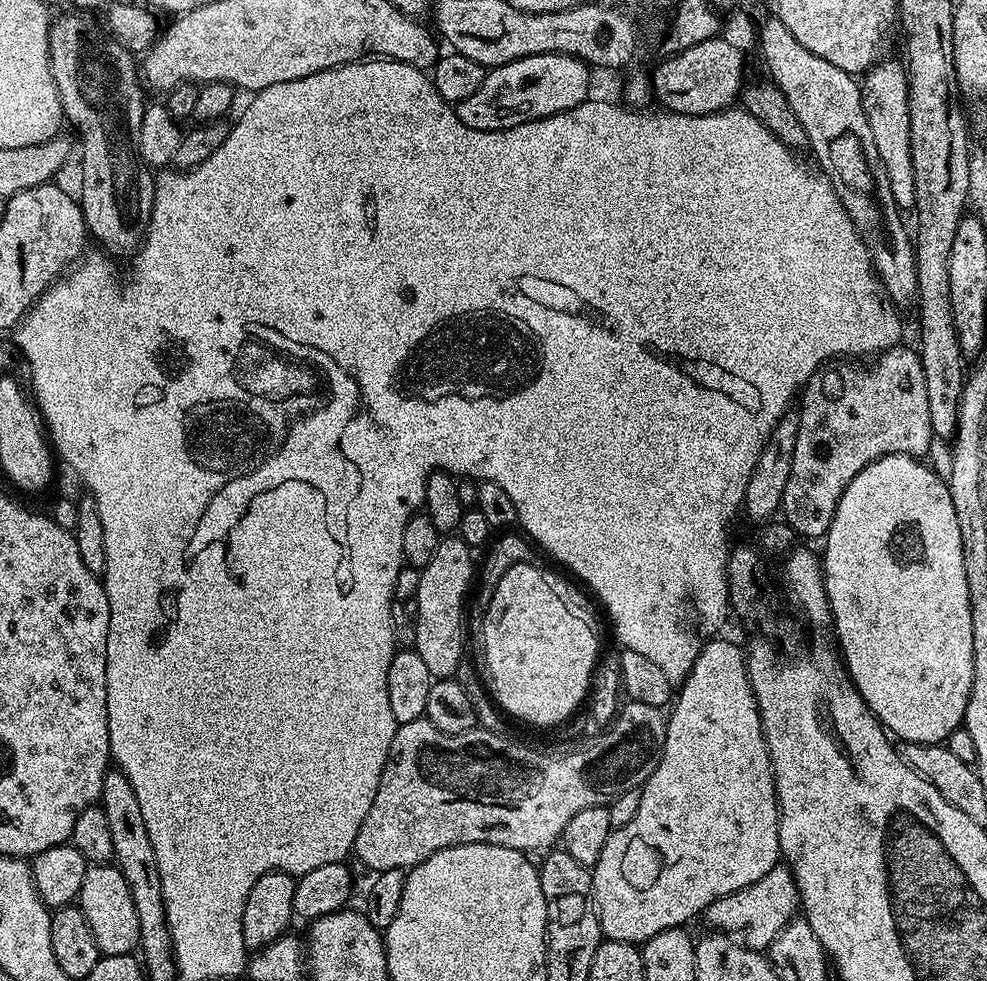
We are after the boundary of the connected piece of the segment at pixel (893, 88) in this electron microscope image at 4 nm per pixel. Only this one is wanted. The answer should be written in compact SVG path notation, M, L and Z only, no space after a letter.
M881 59L862 76L864 113L874 130L874 146L878 146L878 158L886 166L886 178L890 178L890 194L901 210L916 206L914 194L914 170L910 154L910 106L908 105L908 73L905 65L896 60Z

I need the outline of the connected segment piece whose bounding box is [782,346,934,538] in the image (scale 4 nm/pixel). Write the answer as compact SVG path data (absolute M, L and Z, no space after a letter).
M897 346L889 348L888 351L879 353L871 361L869 368L863 368L860 362L828 362L825 363L817 372L808 379L808 383L804 385L798 396L798 411L800 421L798 422L798 442L794 442L794 463L790 466L790 479L786 482L786 490L784 491L784 503L782 505L782 520L788 524L796 532L797 537L817 536L823 538L828 534L828 527L834 518L834 510L838 510L838 502L842 498L842 494L846 490L846 486L850 486L850 482L854 482L854 478L865 468L870 466L870 462L874 462L883 456L914 456L923 457L924 451L931 444L934 444L932 435L932 427L930 426L930 409L926 402L926 378L922 374L922 362L920 361L920 353L915 347L904 348L905 346Z

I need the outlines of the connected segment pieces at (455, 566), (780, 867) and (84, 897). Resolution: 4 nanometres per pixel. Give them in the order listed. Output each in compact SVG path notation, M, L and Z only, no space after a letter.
M448 534L441 539L434 558L420 569L420 581L414 601L417 640L414 651L426 662L433 678L452 678L464 654L464 599L469 599L474 584L473 549L459 535Z
M778 862L770 870L766 870L766 874L758 878L758 882L750 882L750 886L742 886L742 890L734 890L714 901L702 913L702 920L712 927L709 929L717 933L739 938L745 948L768 950L771 949L774 938L778 938L780 931L797 915L800 907L800 892L796 889L792 869L787 863Z
M111 863L94 864L86 870L86 878L82 878L82 890L78 897L78 906L82 914L86 914L86 922L94 934L94 942L106 956L127 956L137 951L140 942L138 913L134 910L134 898L130 898L130 890L126 878L122 878L119 868Z

